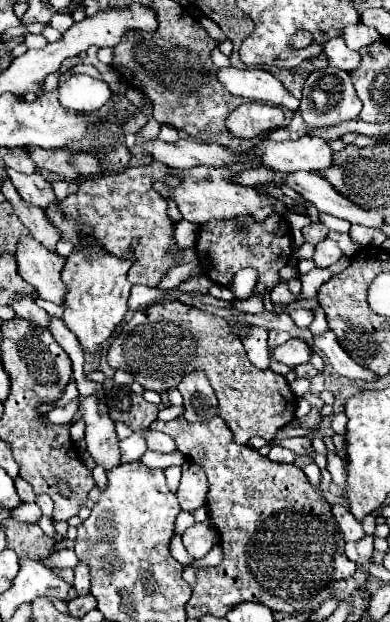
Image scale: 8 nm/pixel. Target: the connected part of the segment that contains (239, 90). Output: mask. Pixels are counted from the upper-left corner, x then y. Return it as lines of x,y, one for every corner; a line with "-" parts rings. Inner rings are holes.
219,68
217,78
233,96
241,96
241,98
247,98
253,102
269,102
269,104
285,106
293,112
299,108
299,100
295,96
291,96
283,88
283,84
267,70

